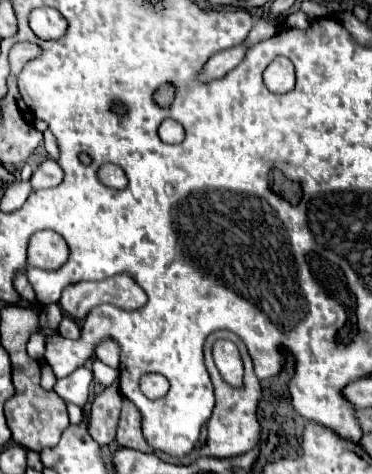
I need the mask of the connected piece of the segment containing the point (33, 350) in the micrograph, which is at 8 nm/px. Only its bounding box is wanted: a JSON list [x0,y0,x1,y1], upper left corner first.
[27,332,45,364]

